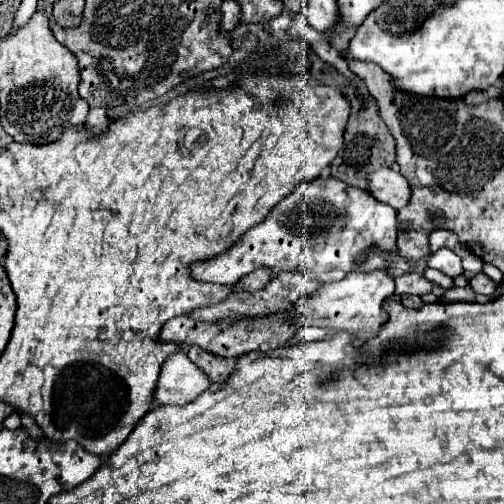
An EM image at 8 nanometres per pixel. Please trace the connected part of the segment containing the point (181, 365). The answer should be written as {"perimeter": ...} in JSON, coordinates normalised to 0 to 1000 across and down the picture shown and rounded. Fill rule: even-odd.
{"perimeter":[[[351,698],[323,718],[308,794],[315,802],[371,802],[411,766],[419,766],[415,750],[375,718],[367,698]]]}

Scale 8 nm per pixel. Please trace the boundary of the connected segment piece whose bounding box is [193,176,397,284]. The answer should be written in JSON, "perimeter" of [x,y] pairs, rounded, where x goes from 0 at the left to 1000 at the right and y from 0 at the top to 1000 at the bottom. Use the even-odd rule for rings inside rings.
{"perimeter":[[[657,349],[613,357],[562,393],[518,444],[490,456],[446,504],[415,520],[387,524],[383,552],[427,563],[470,563],[474,552],[502,540],[510,528],[534,528],[542,548],[562,536],[597,532],[617,556],[661,560],[681,556],[685,544],[700,536],[768,536],[776,508],[764,496],[784,492],[784,444],[784,417],[760,401],[748,401],[740,389],[692,373]],[[736,488],[748,488],[752,500],[736,500]],[[720,504],[724,520],[704,524],[704,512]]]}

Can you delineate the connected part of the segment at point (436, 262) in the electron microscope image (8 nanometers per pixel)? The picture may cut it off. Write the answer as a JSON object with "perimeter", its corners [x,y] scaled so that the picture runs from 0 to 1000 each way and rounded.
{"perimeter":[[[875,492],[871,500],[855,504],[847,528],[867,532],[867,536],[883,540],[887,548],[899,548],[899,552],[919,540],[919,532],[915,532],[915,512],[911,512],[903,500],[887,496],[887,492]]]}

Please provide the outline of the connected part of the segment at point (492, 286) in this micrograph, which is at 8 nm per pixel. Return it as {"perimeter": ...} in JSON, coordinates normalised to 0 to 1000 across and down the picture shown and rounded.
{"perimeter":[[[954,540],[954,544],[942,544],[942,548],[931,556],[931,567],[935,567],[938,579],[946,579],[946,583],[966,583],[966,587],[974,587],[974,583],[986,575],[986,563],[982,563],[970,548],[962,548],[958,540]]]}

